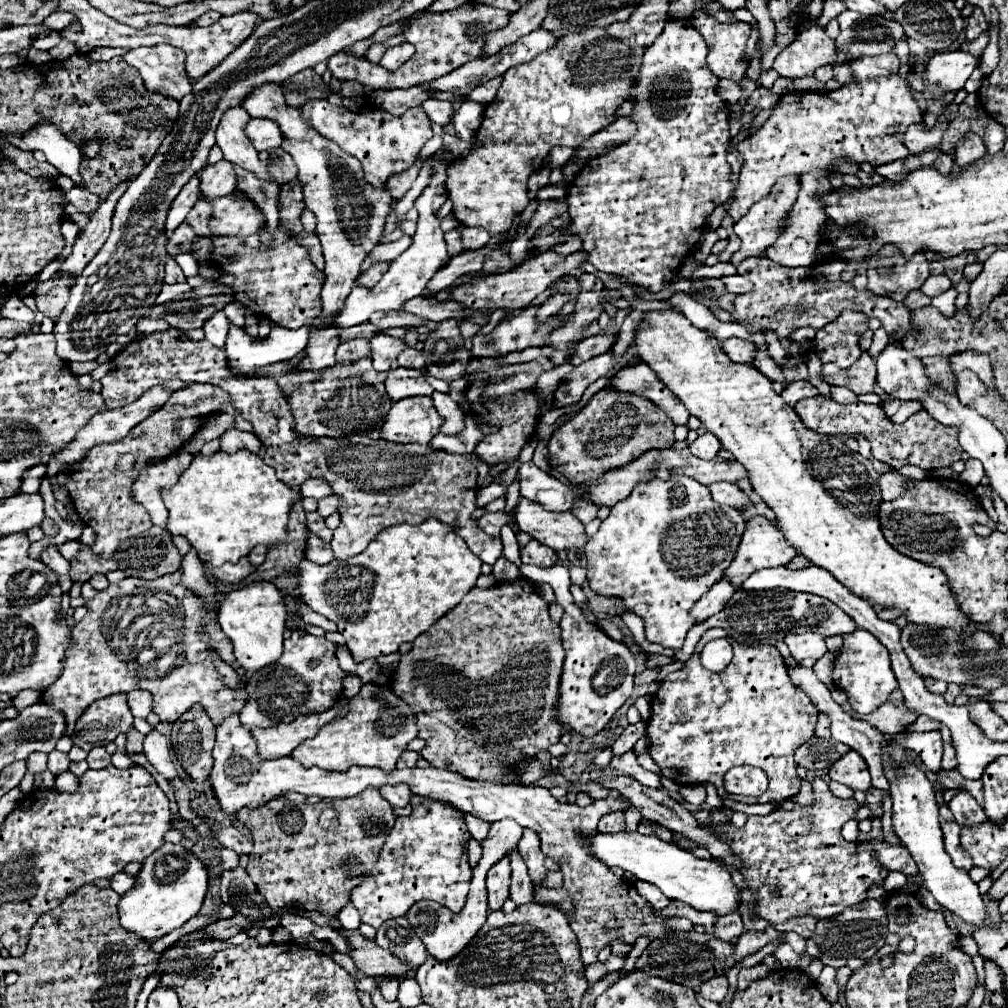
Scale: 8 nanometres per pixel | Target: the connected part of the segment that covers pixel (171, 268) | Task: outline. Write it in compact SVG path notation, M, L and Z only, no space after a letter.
M168 259L168 263L166 263L166 277L164 277L164 283L168 283L168 285L186 283L184 273L182 273L182 269L178 267L178 263L176 263L174 259Z

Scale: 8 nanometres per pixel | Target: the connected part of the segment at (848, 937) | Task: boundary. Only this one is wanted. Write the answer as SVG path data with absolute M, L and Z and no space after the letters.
M866 899L860 905L846 907L840 915L830 919L820 919L816 923L816 929L812 933L812 941L818 945L820 955L824 957L860 957L868 959L874 957L874 953L884 945L886 935L886 915L884 915L884 903L880 899Z

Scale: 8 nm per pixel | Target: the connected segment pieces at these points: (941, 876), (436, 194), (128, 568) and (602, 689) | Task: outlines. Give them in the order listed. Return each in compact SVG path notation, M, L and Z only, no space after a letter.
M890 743L890 747L884 749L884 763L886 763L886 773L890 777L890 795L894 803L892 807L894 833L900 837L900 843L914 857L924 877L924 885L934 895L934 899L944 909L952 911L956 917L964 919L966 923L974 927L982 927L986 919L986 905L978 891L978 885L968 877L964 869L954 867L952 859L948 859L948 853L944 851L944 843L942 843L940 823L938 823L938 803L936 803L934 787L926 779L926 775L904 757L904 751L906 751L904 747L894 743Z
M436 163L434 167L434 175L432 181L428 183L428 187L422 191L422 195L416 199L416 209L420 213L418 219L418 229L414 233L414 241L412 245L390 263L390 269L382 275L382 279L374 285L374 287L360 287L354 285L350 295L344 301L344 307L332 317L332 325L342 333L352 325L360 325L364 321L370 319L370 315L374 311L400 311L402 303L406 299L412 299L416 295L420 295L426 287L426 283L432 279L432 275L444 267L444 263L448 263L450 255L446 251L446 241L444 241L444 233L440 229L440 219L436 217L436 211L442 207L442 203L446 201L446 191L444 191L444 179L446 179L446 163Z
M152 527L144 535L126 539L126 543L116 549L114 559L128 577L156 579L160 575L178 571L182 555L174 547L166 529Z
M560 561L550 569L540 569L534 565L520 565L520 571L526 579L532 579L534 583L552 585L556 601L566 611L566 615L560 621L566 659L564 659L564 669L560 677L560 703L556 709L556 717L562 719L566 727L570 725L572 731L584 737L592 737L594 733L606 727L612 715L632 695L636 657L632 655L626 643L610 639L596 623L588 623L584 615L580 613L580 609L572 605L569 572L564 565L560 565Z

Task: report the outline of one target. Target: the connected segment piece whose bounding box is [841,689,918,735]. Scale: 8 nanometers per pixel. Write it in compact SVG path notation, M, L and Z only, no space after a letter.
M896 689L888 703L880 705L876 711L872 711L869 714L858 714L852 708L849 702L844 703L842 709L852 715L856 719L870 721L880 733L884 735L892 735L892 733L900 733L906 729L908 723L912 723L918 715L912 715L912 711L908 711L904 707L904 699L900 695L900 691Z

